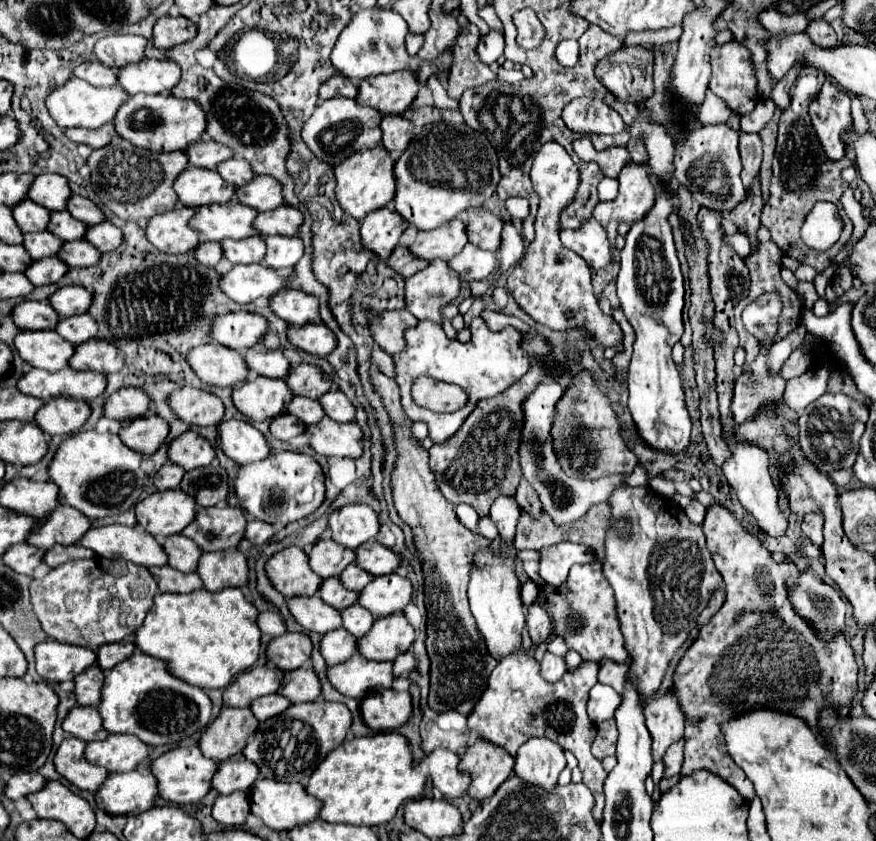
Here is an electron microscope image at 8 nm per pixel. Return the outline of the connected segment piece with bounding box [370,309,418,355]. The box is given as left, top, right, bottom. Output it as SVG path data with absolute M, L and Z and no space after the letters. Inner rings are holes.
M390 311L384 313L378 321L374 321L370 325L374 341L382 347L382 351L386 351L388 355L398 355L398 351L404 351L404 339L402 339L402 331L406 331L406 327L416 327L418 321L414 319L414 315L410 315L410 311Z

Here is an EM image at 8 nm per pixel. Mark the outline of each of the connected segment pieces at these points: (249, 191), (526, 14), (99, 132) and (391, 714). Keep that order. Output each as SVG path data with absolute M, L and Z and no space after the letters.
M256 175L252 183L238 189L238 201L258 211L270 211L284 203L282 185L268 175Z
M522 9L520 13L516 13L514 24L517 29L517 43L524 49L534 49L542 41L544 29L532 9Z
M108 123L106 127L100 127L100 129L66 129L64 133L70 141L86 143L86 145L92 145L94 149L106 147L106 143L110 143L112 135L116 135L112 123Z
M384 689L362 699L360 711L364 723L374 733L398 729L412 715L412 697L408 691L400 693L394 689Z

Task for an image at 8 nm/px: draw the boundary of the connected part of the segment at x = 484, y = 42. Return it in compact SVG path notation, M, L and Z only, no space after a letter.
M490 31L486 37L480 39L476 51L478 51L478 57L480 57L486 65L490 65L490 63L498 61L498 57L502 55L502 49L504 49L504 37L502 37L502 33Z

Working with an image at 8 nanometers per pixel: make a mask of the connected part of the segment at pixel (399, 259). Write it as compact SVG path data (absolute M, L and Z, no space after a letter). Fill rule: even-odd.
M396 247L392 251L392 255L388 257L388 265L404 277L410 277L410 275L422 271L424 267L428 267L426 259L416 259L414 255L410 255L408 247Z

